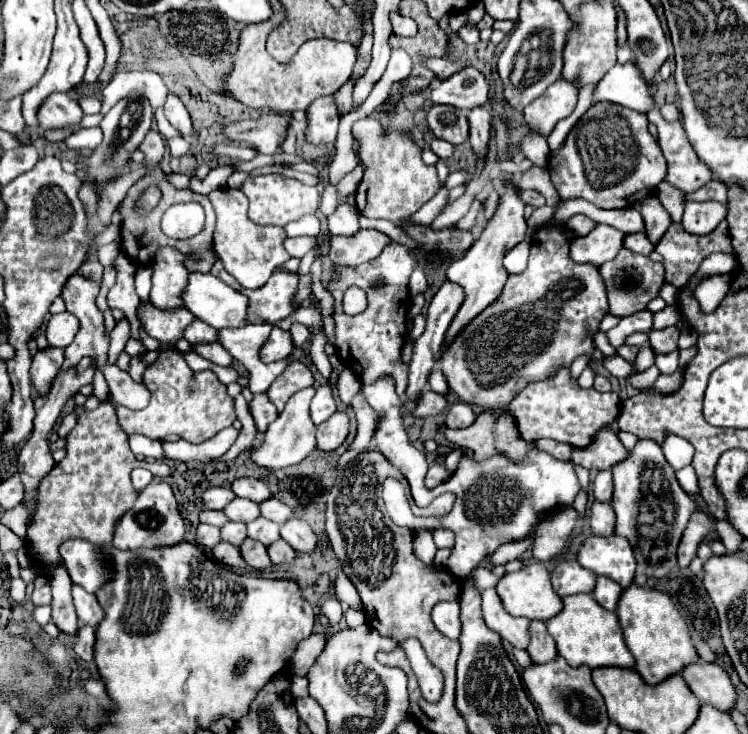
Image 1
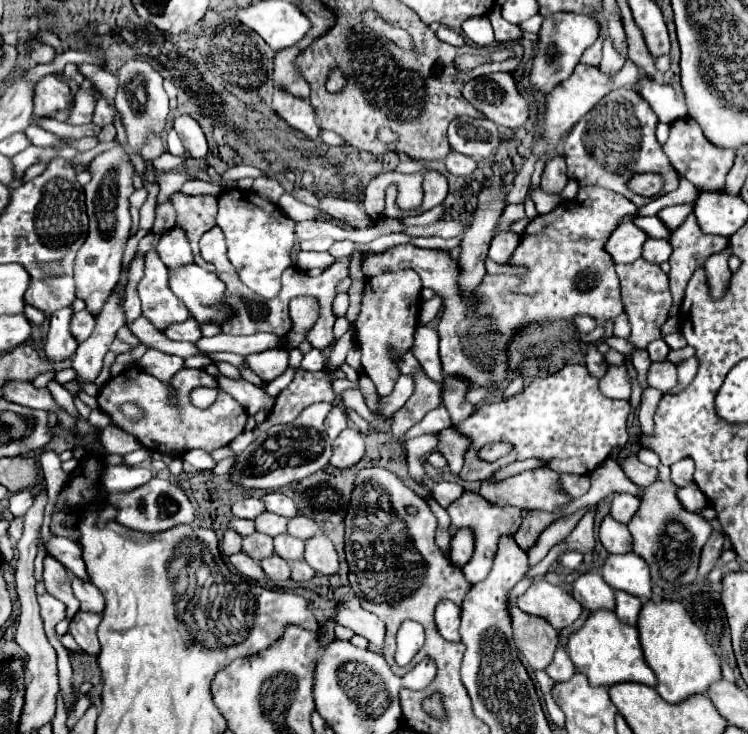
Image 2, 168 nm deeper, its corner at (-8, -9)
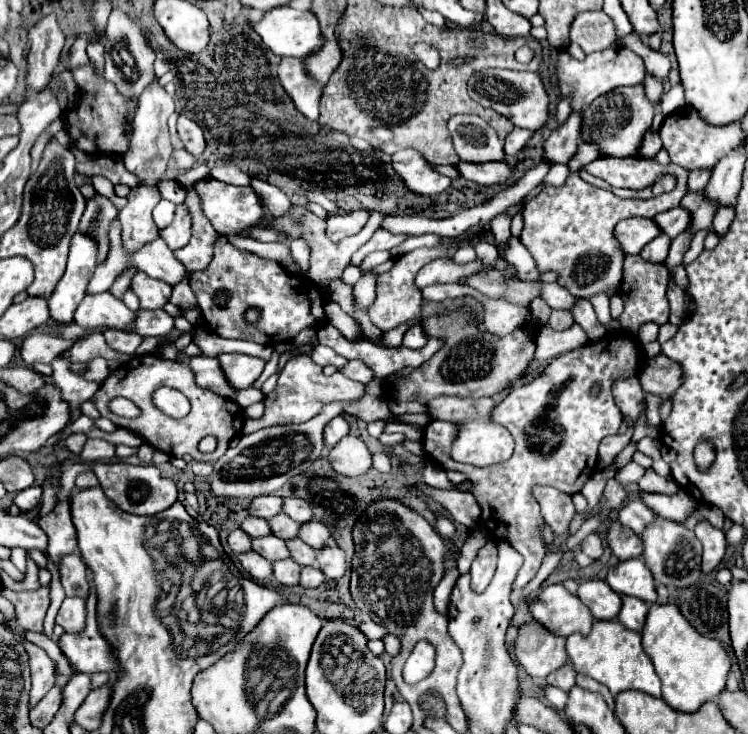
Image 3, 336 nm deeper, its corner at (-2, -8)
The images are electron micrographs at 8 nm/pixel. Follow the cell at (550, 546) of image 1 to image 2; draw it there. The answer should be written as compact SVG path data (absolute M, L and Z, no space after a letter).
M567 552L567 554L561 556L561 564L563 564L565 568L571 568L571 570L579 568L581 562L583 562L583 554L581 554L581 552Z

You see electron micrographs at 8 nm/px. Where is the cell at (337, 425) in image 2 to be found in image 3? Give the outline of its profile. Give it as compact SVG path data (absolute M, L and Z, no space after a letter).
M343 415L333 417L327 425L325 425L325 445L331 449L333 445L337 445L345 435L349 433L349 423L345 421Z

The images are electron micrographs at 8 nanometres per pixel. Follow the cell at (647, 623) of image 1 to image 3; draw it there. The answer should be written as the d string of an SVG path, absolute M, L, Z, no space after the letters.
M657 605L649 607L649 615L643 627L643 649L655 665L655 673L663 683L661 699L677 711L693 713L705 701L715 699L727 681L731 669L731 659L717 639L699 635L689 621L677 611L677 605Z

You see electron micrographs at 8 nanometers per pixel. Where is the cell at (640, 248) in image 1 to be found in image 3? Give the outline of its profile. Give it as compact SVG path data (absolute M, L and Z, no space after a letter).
M659 235L657 239L649 241L641 249L641 257L649 263L663 263L667 259L667 253L669 253L669 243L671 243L671 239L667 235Z

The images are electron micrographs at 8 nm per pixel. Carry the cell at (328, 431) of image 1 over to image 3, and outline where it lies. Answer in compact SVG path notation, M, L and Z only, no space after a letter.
M347 435L345 439L341 439L341 443L337 443L337 447L329 451L327 461L337 473L359 477L371 467L371 451L359 437Z

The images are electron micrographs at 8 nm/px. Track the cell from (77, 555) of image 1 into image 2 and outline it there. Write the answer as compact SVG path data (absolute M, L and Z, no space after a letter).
M51 536L45 542L45 550L47 550L49 556L57 558L75 576L79 576L81 580L89 580L87 572L85 572L85 562L83 562L83 556L81 556L81 548L73 540L63 538L63 536Z

